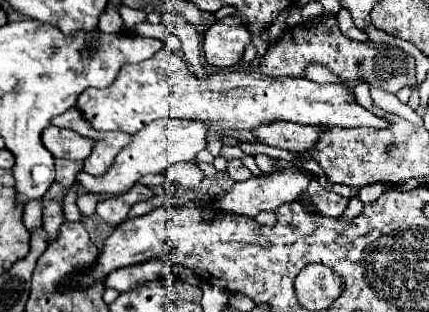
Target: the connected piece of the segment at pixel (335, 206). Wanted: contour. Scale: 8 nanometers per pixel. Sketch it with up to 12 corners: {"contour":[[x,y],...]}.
{"contour":[[318,188],[312,194],[316,210],[338,218],[348,206],[348,198]]}

